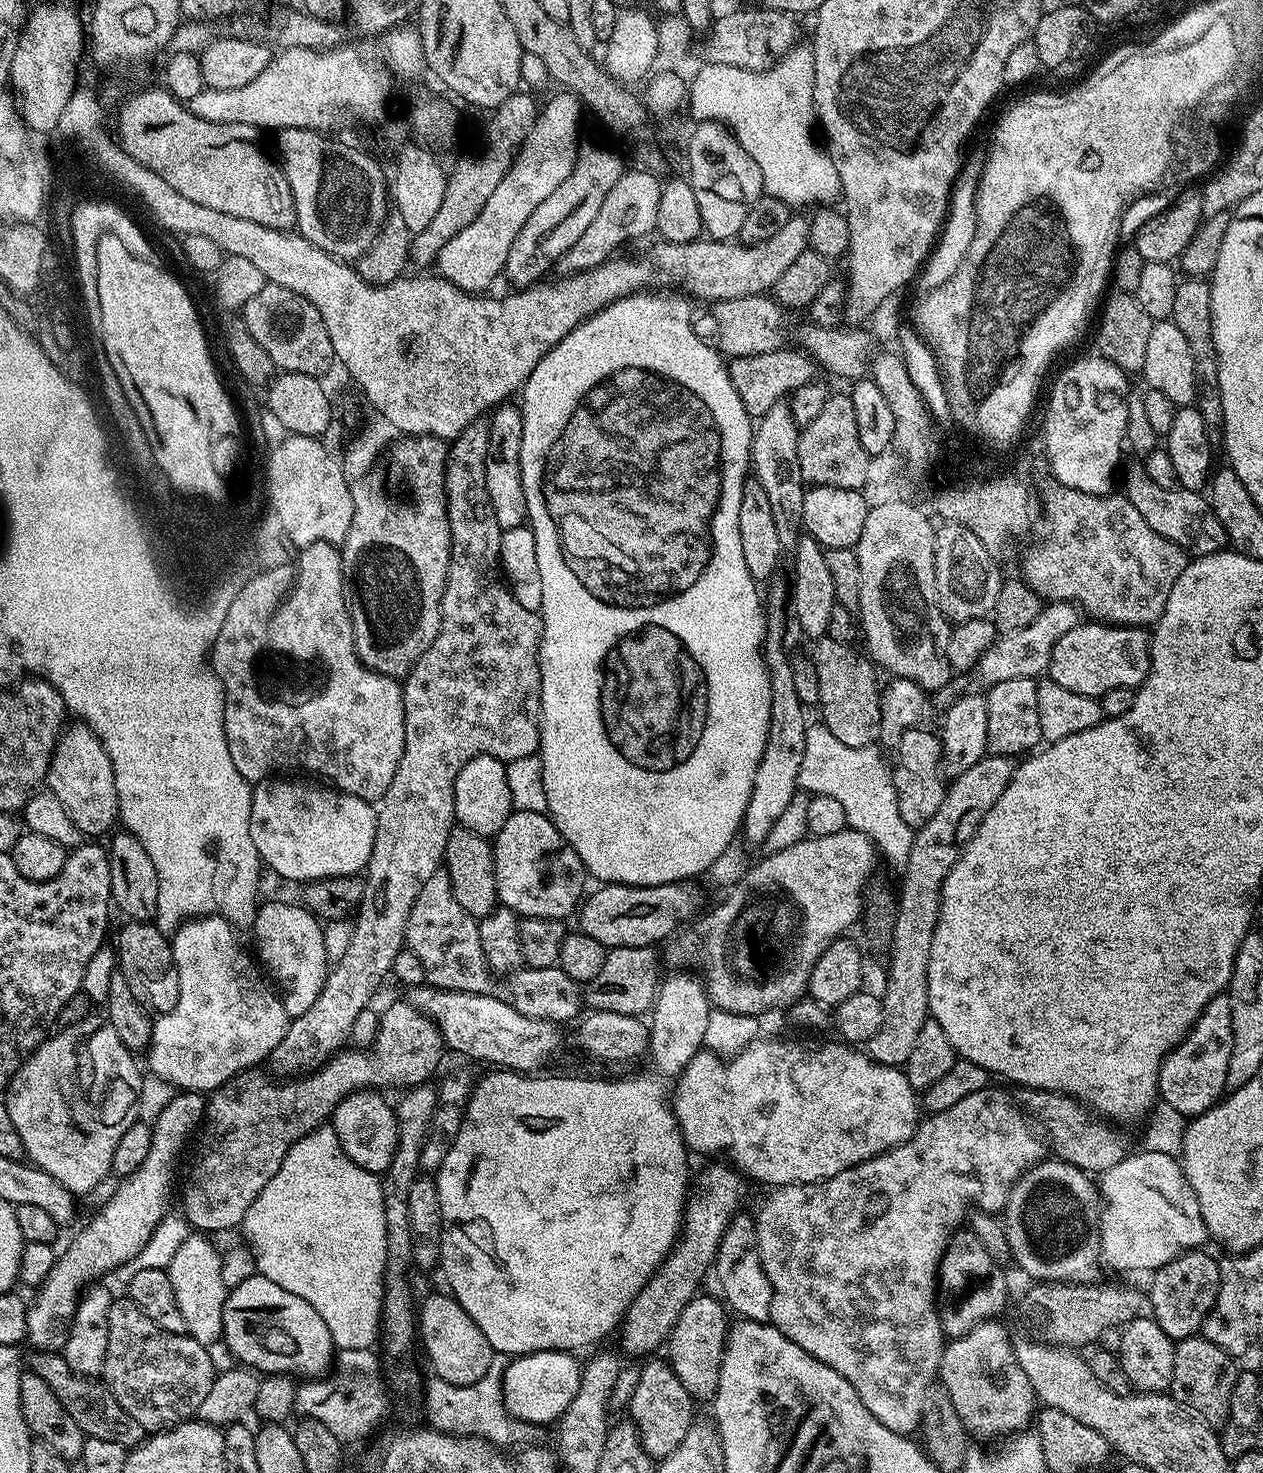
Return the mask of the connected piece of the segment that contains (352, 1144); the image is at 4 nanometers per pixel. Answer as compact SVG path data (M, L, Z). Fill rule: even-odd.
M361 1090L352 1092L340 1105L333 1110L330 1126L338 1134L338 1142L342 1150L362 1170L383 1174L388 1171L394 1158L394 1150L398 1142L398 1126L396 1125L396 1109L383 1100L381 1093L376 1090Z

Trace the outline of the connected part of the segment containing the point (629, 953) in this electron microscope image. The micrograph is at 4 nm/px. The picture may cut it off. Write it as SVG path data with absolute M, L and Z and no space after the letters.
M655 947L609 948L606 966L602 966L598 978L587 985L582 996L583 1003L592 1010L643 1017L656 1003L656 993L662 983L656 951Z

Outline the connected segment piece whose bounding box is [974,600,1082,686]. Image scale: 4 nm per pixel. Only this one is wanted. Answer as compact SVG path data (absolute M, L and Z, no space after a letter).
M1061 600L1045 603L1041 607L1038 618L1034 618L1034 622L1030 622L1030 626L1026 626L1026 630L997 635L990 650L986 650L986 654L982 654L982 658L977 662L974 669L975 675L980 675L980 680L984 686L1007 682L1009 678L1036 680L1043 677L1048 670L1054 642L1058 642L1058 638L1062 638L1062 634L1074 630L1074 626L1081 623L1081 620L1082 616L1077 605L1067 604Z

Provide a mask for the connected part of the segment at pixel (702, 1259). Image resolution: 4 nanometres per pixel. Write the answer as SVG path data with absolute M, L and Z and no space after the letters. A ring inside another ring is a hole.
M731 1163L712 1164L700 1173L695 1173L690 1184L690 1191L684 1206L684 1218L681 1233L667 1258L660 1265L655 1275L648 1280L637 1298L628 1307L627 1314L618 1329L619 1347L628 1358L648 1358L661 1351L662 1345L672 1332L674 1322L685 1306L701 1291L700 1283L704 1275L716 1263L718 1246L726 1226L737 1215L740 1203L744 1200L746 1180Z

